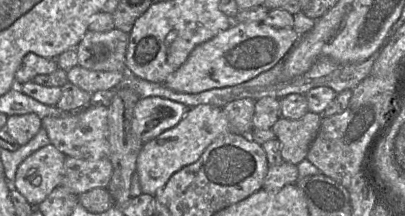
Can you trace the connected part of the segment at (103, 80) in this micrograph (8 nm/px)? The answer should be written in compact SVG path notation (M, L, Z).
M79 65L67 71L68 82L91 94L116 90L125 71L94 71Z

